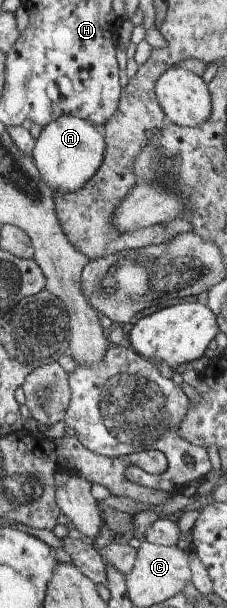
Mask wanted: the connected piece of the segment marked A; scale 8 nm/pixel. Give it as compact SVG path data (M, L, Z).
M63 114L43 127L35 139L32 160L56 198L61 192L82 188L98 172L106 147L102 128L96 128L88 119Z

